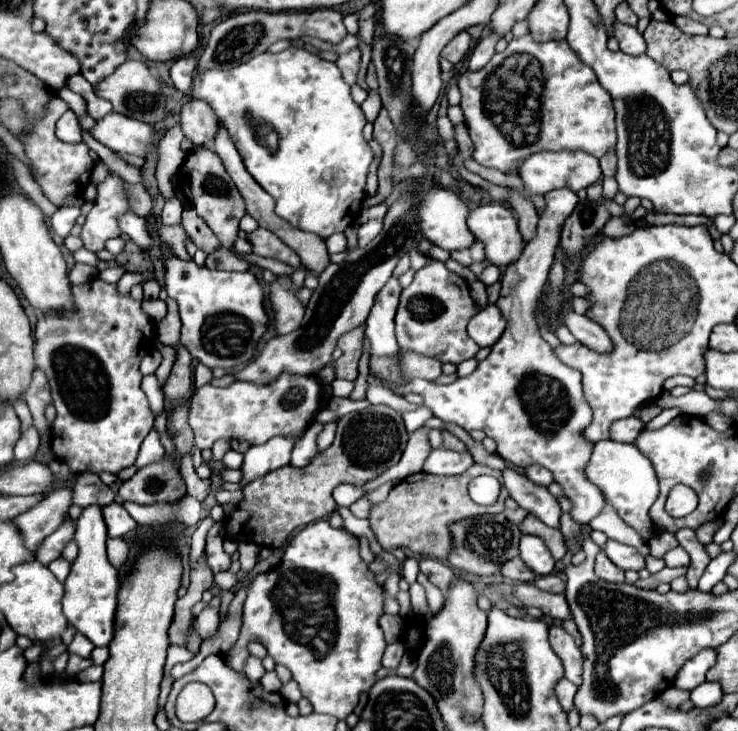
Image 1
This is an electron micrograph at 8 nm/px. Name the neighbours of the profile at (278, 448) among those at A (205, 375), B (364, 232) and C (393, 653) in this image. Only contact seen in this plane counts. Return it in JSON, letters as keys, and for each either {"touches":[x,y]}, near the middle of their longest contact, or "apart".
{"A":"apart","B":"apart","C":"apart"}

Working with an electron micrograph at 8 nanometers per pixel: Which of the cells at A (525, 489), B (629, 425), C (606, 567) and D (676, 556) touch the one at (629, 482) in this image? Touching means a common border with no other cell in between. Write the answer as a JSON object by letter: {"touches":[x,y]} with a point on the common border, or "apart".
{"A":"apart","B":{"touches":[621,441]},"C":"apart","D":"apart"}

